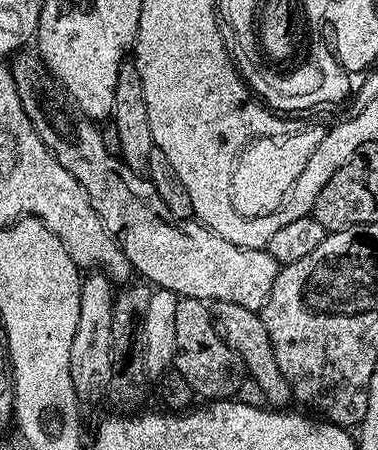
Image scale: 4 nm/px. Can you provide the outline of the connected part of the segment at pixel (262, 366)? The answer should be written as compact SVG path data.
M229 301L215 303L213 315L217 320L217 326L226 339L227 344L231 346L232 352L243 362L245 370L251 374L251 379L255 382L257 390L263 394L262 402L271 409L287 409L292 406L293 396L289 381L281 373L277 365L277 357L273 349L273 341L263 324L263 317L260 312L245 309L245 305L233 305Z

